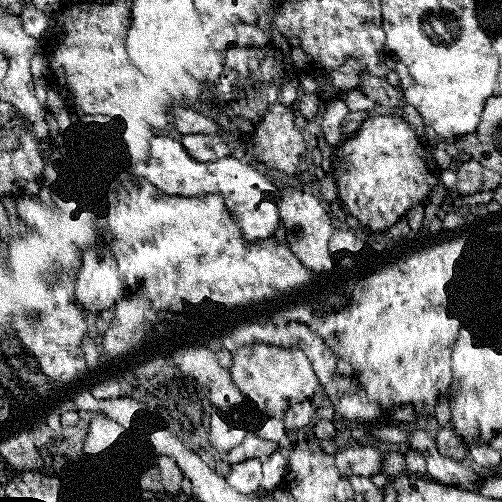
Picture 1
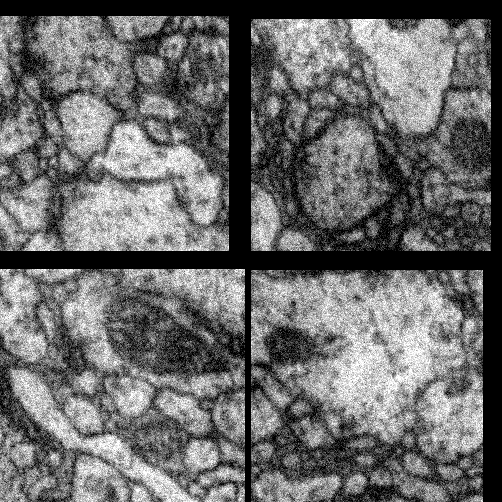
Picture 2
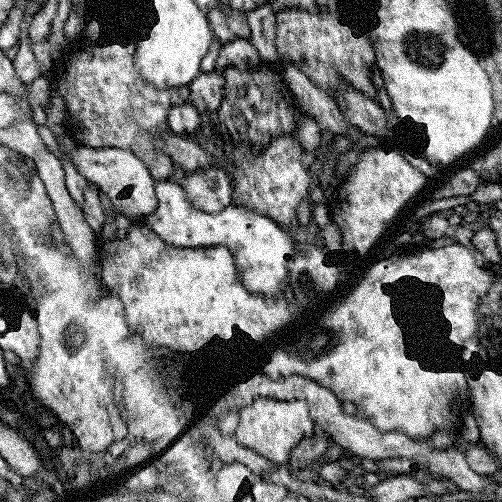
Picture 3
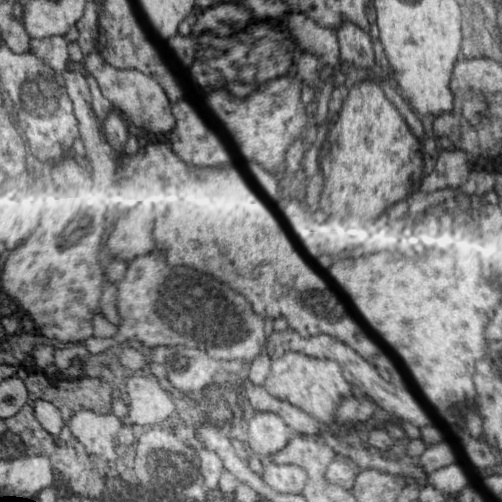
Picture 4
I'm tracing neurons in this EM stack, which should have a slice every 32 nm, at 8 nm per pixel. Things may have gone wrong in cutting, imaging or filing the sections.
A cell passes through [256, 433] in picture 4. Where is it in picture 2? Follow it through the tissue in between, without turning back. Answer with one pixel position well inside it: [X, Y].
[201, 455]

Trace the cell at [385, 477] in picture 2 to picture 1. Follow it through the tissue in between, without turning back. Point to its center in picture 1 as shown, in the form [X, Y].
[416, 465]

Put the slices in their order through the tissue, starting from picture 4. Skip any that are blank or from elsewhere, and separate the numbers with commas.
4, 3, 1, 2

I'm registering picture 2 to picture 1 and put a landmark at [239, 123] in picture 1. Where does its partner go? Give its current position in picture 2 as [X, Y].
[196, 108]

